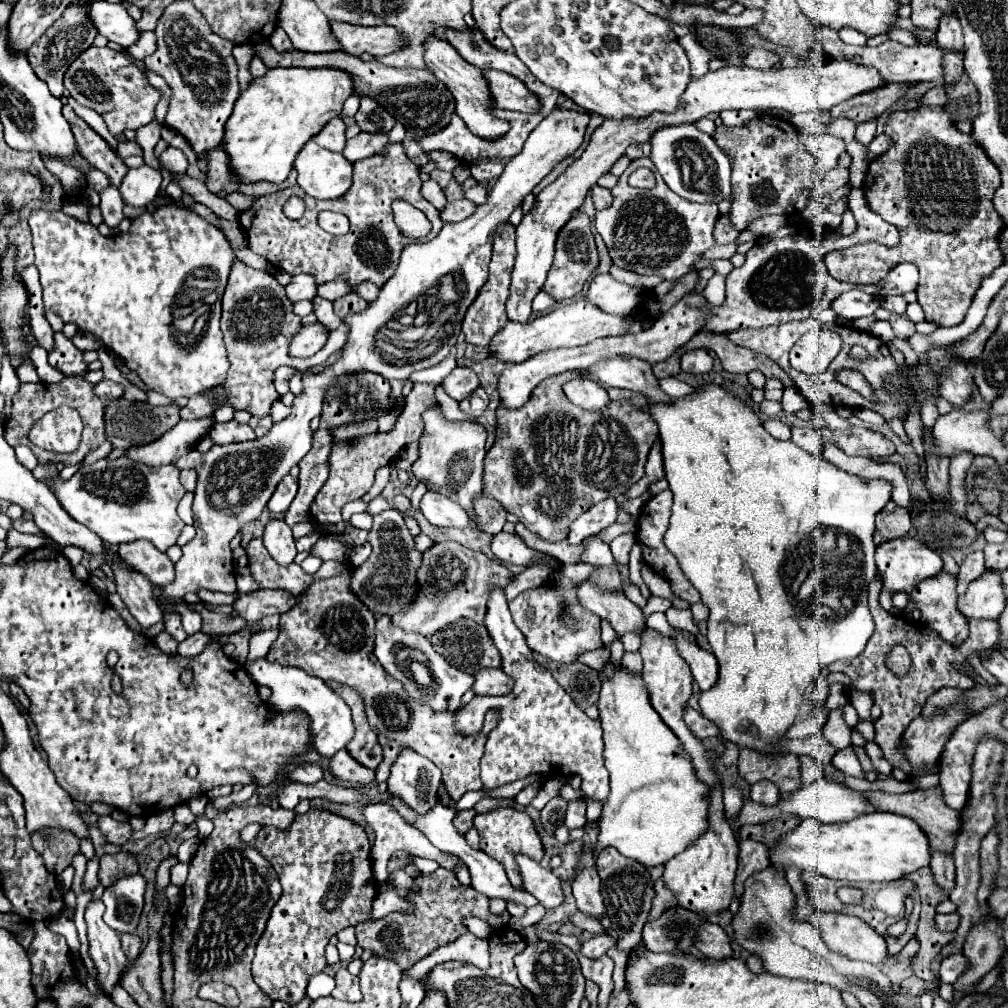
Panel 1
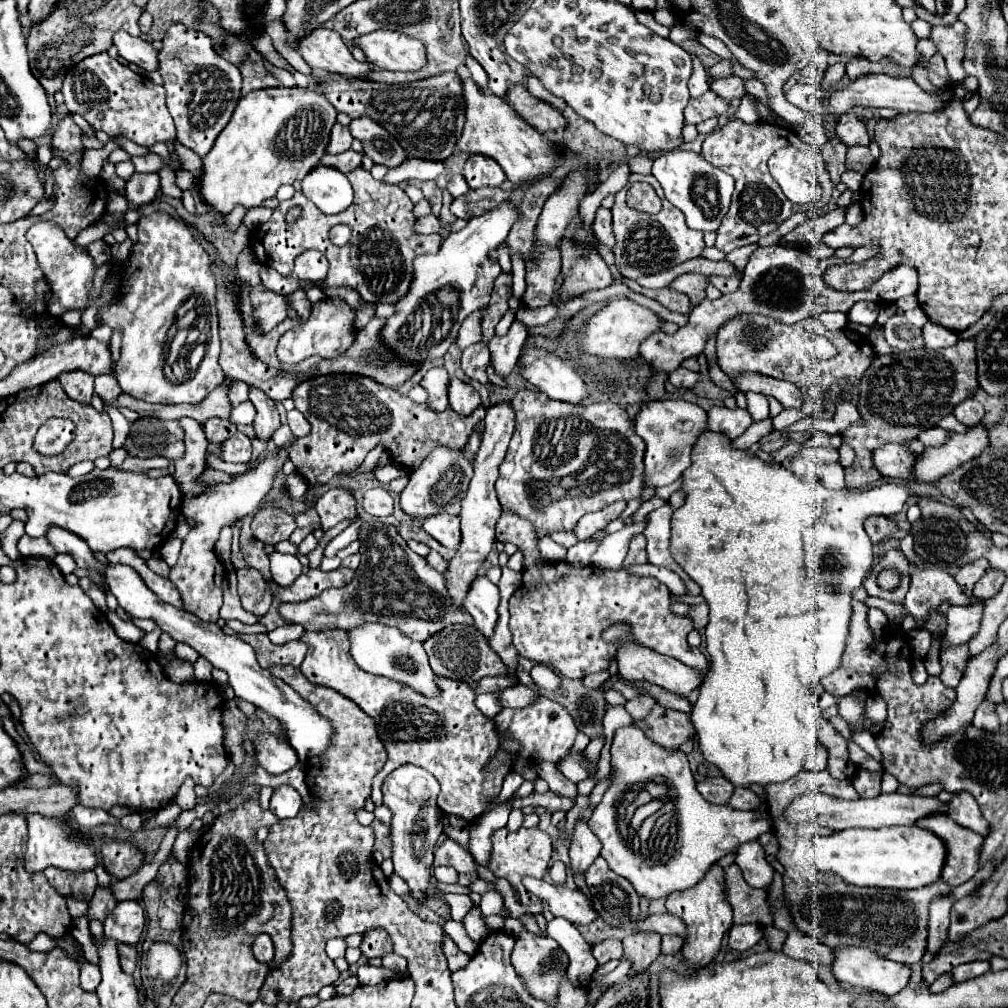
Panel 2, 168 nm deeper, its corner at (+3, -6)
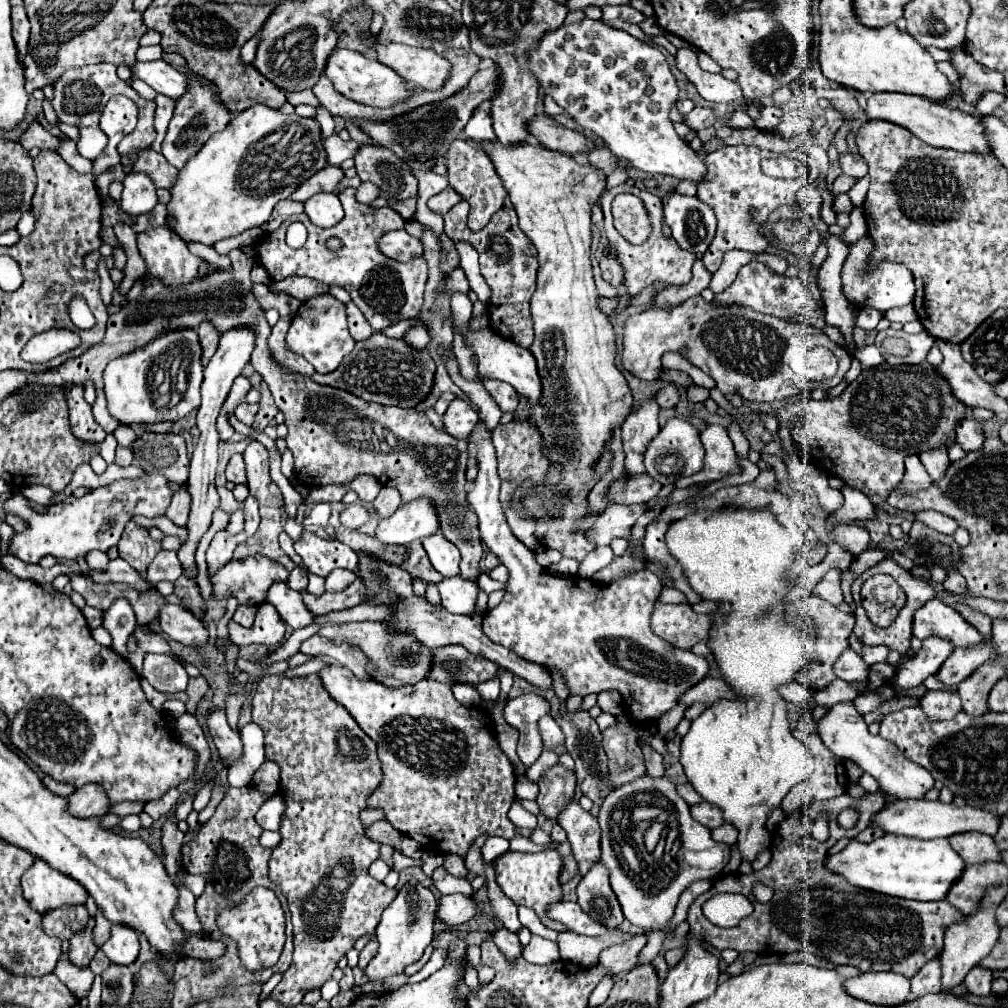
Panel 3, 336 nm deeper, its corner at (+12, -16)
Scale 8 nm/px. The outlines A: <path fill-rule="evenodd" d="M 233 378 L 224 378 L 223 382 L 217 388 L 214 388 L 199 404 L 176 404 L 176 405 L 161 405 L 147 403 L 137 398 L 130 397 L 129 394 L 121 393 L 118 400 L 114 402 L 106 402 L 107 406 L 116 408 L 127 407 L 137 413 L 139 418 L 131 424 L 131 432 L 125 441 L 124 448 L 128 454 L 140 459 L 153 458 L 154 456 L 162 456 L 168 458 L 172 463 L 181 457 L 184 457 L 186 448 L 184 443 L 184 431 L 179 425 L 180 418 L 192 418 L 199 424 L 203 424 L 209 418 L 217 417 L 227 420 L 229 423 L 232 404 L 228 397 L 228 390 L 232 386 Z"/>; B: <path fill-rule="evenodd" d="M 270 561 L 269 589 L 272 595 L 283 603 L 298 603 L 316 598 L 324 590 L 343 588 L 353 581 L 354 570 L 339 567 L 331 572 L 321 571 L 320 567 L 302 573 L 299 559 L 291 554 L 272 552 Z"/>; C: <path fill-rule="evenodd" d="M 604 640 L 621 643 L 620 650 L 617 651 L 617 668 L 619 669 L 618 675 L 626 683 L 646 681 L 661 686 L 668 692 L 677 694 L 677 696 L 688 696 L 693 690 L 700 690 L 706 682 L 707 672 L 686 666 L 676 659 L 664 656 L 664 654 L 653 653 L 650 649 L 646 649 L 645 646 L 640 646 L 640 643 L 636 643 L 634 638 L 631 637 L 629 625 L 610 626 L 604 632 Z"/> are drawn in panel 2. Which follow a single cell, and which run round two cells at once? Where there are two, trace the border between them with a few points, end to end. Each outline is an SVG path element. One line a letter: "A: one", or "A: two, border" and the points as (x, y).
A: two, border (139, 417), (151, 416), (177, 421)
B: two, border (302, 573), (286, 587), (271, 580)
C: one

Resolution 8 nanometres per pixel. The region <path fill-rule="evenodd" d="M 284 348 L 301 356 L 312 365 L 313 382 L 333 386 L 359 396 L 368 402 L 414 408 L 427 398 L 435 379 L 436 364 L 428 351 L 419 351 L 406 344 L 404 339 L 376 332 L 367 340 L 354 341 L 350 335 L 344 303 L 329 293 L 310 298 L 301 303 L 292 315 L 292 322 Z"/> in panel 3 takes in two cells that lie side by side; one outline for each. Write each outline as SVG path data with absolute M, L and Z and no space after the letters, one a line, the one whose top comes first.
M329 293L301 303L300 309L292 315L290 329L284 338L284 348L305 358L314 371L320 374L336 370L340 362L350 355L355 345L356 341L349 331L346 307Z
M376 332L367 340L356 341L355 348L340 362L336 370L328 374L314 372L311 379L322 385L348 391L368 402L408 409L427 398L433 386L435 370L435 360L432 360L428 351L413 349L404 339Z

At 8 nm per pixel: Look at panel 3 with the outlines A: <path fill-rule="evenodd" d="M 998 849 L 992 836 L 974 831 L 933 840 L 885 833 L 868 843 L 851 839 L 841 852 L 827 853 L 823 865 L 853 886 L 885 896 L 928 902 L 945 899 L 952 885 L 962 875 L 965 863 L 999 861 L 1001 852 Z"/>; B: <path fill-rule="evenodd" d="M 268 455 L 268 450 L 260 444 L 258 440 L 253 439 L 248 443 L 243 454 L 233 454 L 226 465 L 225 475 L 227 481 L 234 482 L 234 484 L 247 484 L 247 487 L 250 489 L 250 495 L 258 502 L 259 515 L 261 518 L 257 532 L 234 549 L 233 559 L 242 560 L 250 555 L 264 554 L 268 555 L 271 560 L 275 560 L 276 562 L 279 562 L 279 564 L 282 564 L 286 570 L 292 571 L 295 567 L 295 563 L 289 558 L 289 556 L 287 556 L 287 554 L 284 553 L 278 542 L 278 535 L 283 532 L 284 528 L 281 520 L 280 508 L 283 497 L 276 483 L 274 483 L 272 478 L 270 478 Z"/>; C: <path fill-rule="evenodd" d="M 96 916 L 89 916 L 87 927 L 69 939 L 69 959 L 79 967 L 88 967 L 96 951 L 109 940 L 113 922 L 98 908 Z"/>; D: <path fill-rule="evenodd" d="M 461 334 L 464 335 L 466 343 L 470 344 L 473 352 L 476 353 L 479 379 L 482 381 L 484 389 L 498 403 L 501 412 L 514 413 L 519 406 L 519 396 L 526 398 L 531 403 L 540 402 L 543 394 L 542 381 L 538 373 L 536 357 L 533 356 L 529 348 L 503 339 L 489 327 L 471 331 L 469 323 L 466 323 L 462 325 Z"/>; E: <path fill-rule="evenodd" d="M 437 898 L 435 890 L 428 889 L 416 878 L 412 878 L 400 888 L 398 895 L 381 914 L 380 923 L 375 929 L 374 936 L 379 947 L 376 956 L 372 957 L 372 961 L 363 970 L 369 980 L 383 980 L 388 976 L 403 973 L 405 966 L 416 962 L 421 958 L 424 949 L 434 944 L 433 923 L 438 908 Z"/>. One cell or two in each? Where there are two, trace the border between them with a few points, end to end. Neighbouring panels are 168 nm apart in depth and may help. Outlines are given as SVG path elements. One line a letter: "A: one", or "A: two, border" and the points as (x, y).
A: two, border (948, 838), (949, 844), (964, 863)
B: two, border (243, 454), (242, 458), (247, 483)
C: two, border (95, 917), (93, 939), (99, 947)
D: two, border (479, 377), (487, 376), (501, 379), (509, 383), (519, 395)
E: one

